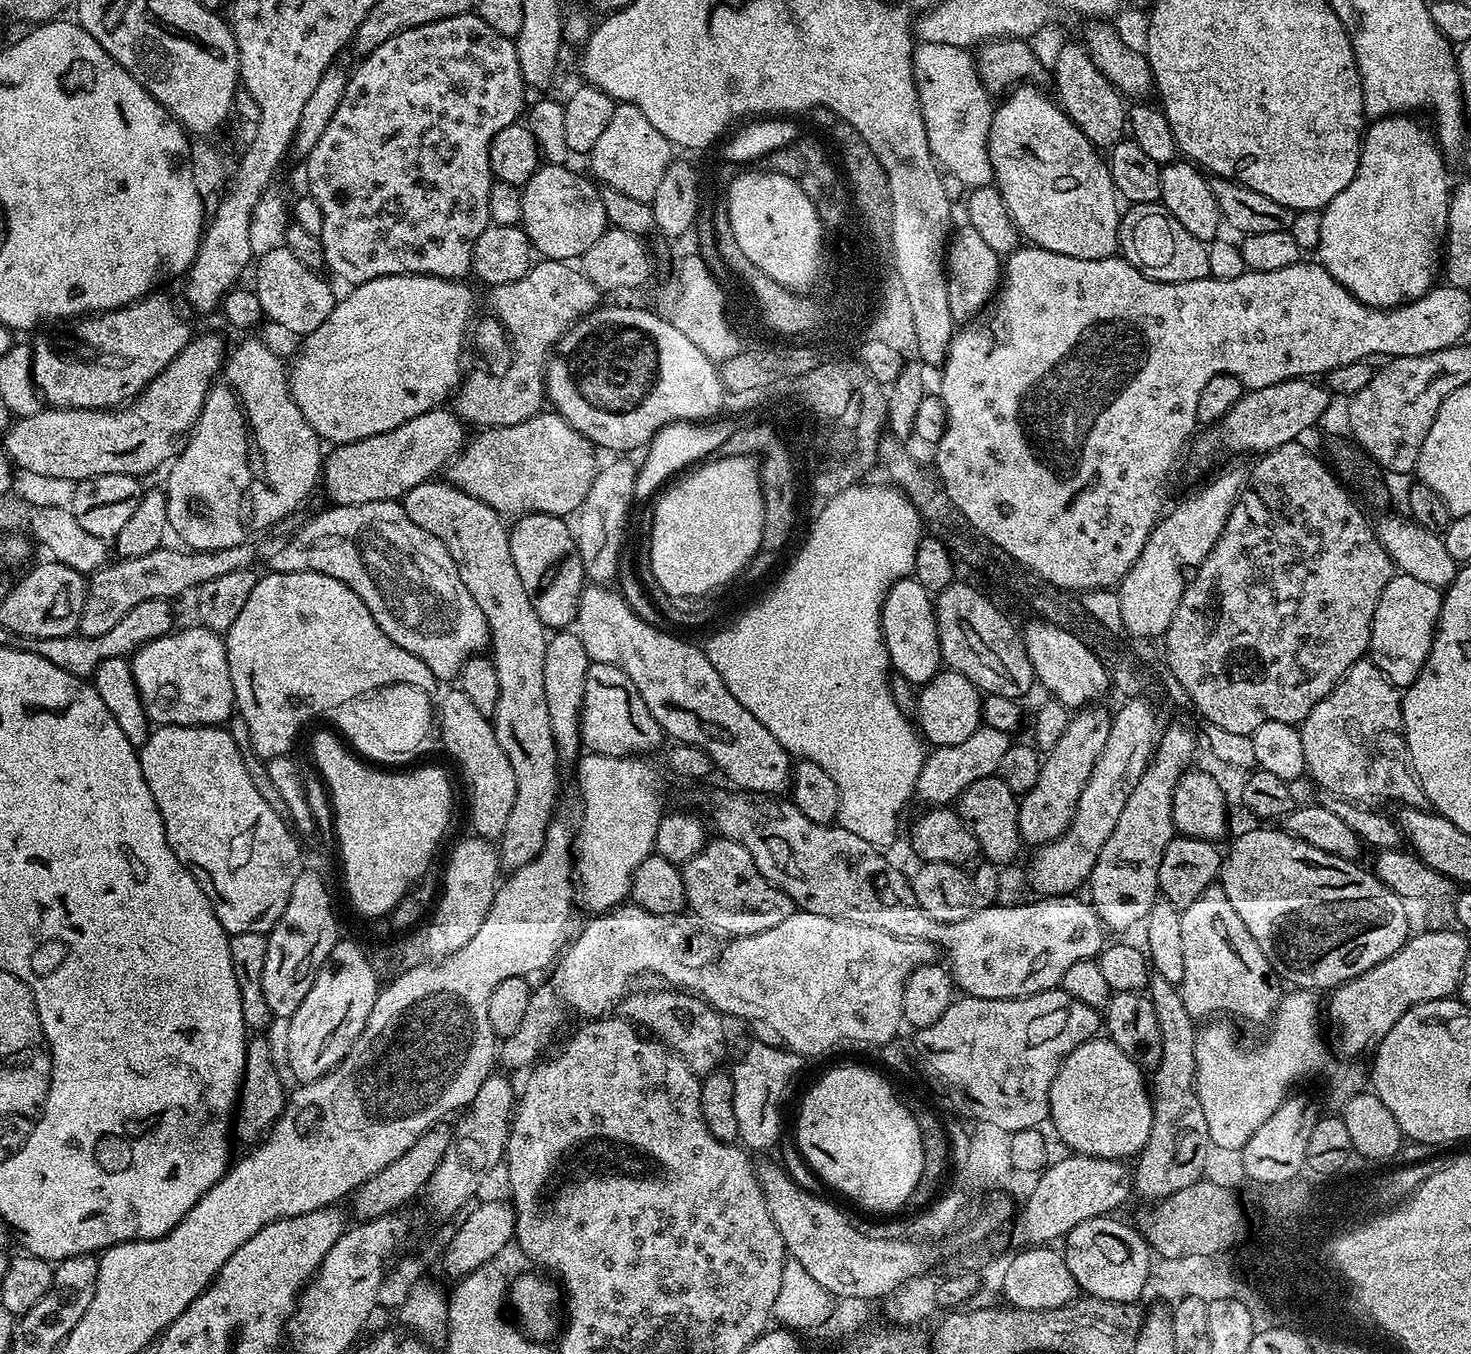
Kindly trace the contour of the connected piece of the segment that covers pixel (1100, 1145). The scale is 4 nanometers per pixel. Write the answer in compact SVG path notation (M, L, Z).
M1088 1040L1074 1049L1060 1065L1050 1090L1048 1115L1050 1124L1056 1127L1056 1132L1060 1135L1061 1142L1068 1147L1065 1149L1073 1153L1107 1160L1127 1161L1129 1158L1135 1158L1146 1146L1152 1125L1152 1098L1146 1087L1145 1073L1139 1064L1126 1058L1126 1054L1122 1054L1122 1050L1118 1050L1118 1046L1111 1040Z

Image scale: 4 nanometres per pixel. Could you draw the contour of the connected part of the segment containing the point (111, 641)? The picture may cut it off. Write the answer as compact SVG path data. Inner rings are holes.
M151 600L150 602L138 602L122 622L117 622L113 628L106 630L106 634L97 636L82 636L73 634L62 638L26 638L25 636L9 635L6 643L9 648L26 650L46 658L46 662L54 662L58 670L66 670L66 674L74 674L81 678L88 678L95 673L96 668L106 662L106 658L128 658L133 652L138 651L146 642L154 638L162 638L173 631L172 607L167 600Z

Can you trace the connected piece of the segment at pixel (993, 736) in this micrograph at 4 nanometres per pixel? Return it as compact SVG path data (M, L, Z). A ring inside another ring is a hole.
M981 727L966 742L958 746L933 747L924 757L924 765L916 778L914 796L924 806L948 806L960 799L960 795L971 784L984 776L995 776L1000 771L1000 763L1014 743L1013 737L1002 730Z

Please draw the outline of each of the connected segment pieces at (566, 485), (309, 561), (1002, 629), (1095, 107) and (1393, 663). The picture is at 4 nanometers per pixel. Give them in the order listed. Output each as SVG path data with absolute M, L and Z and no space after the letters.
M541 410L538 415L526 418L526 422L518 422L518 426L485 428L475 434L477 436L473 440L471 437L448 461L447 483L470 494L470 498L486 502L486 506L490 506L504 518L519 518L530 514L568 518L579 512L598 471L598 452L585 436L578 434L578 430L570 426L570 422L566 422L554 410Z
M394 500L382 502L366 502L354 506L328 506L325 512L314 517L309 524L304 524L285 544L281 543L276 551L269 555L267 567L273 572L321 572L330 578L338 578L362 602L366 602L366 610L374 614L374 622L402 650L410 650L436 676L437 681L455 681L461 668L469 660L479 657L480 652L489 647L488 623L478 610L478 602L470 598L470 590L458 578L458 566L454 566L454 558L446 550L434 534L426 534L422 526L408 520L403 503Z
M956 578L945 589L935 593L934 607L940 639L940 659L951 671L970 678L970 682L974 682L974 686L979 688L981 693L989 696L1001 696L1019 701L1020 696L1026 695L1031 688L1034 688L1032 663L1026 654L1021 629L1012 625L1011 618L990 597L983 596L974 585Z
M1083 43L1064 44L1056 52L1056 61L1052 64L1052 76L1056 79L1055 99L1064 113L1086 134L1091 144L1100 150L1111 150L1126 136L1126 100L1094 66L1092 56Z
M1403 574L1393 575L1392 581L1382 590L1382 598L1378 598L1378 610L1374 610L1372 629L1370 630L1370 642L1368 652L1372 663L1382 670L1382 674L1397 689L1403 690L1418 678L1422 666L1432 649L1432 640L1436 636L1436 626L1440 622L1441 589L1434 586L1426 586L1426 582L1418 582L1418 578L1410 578Z

